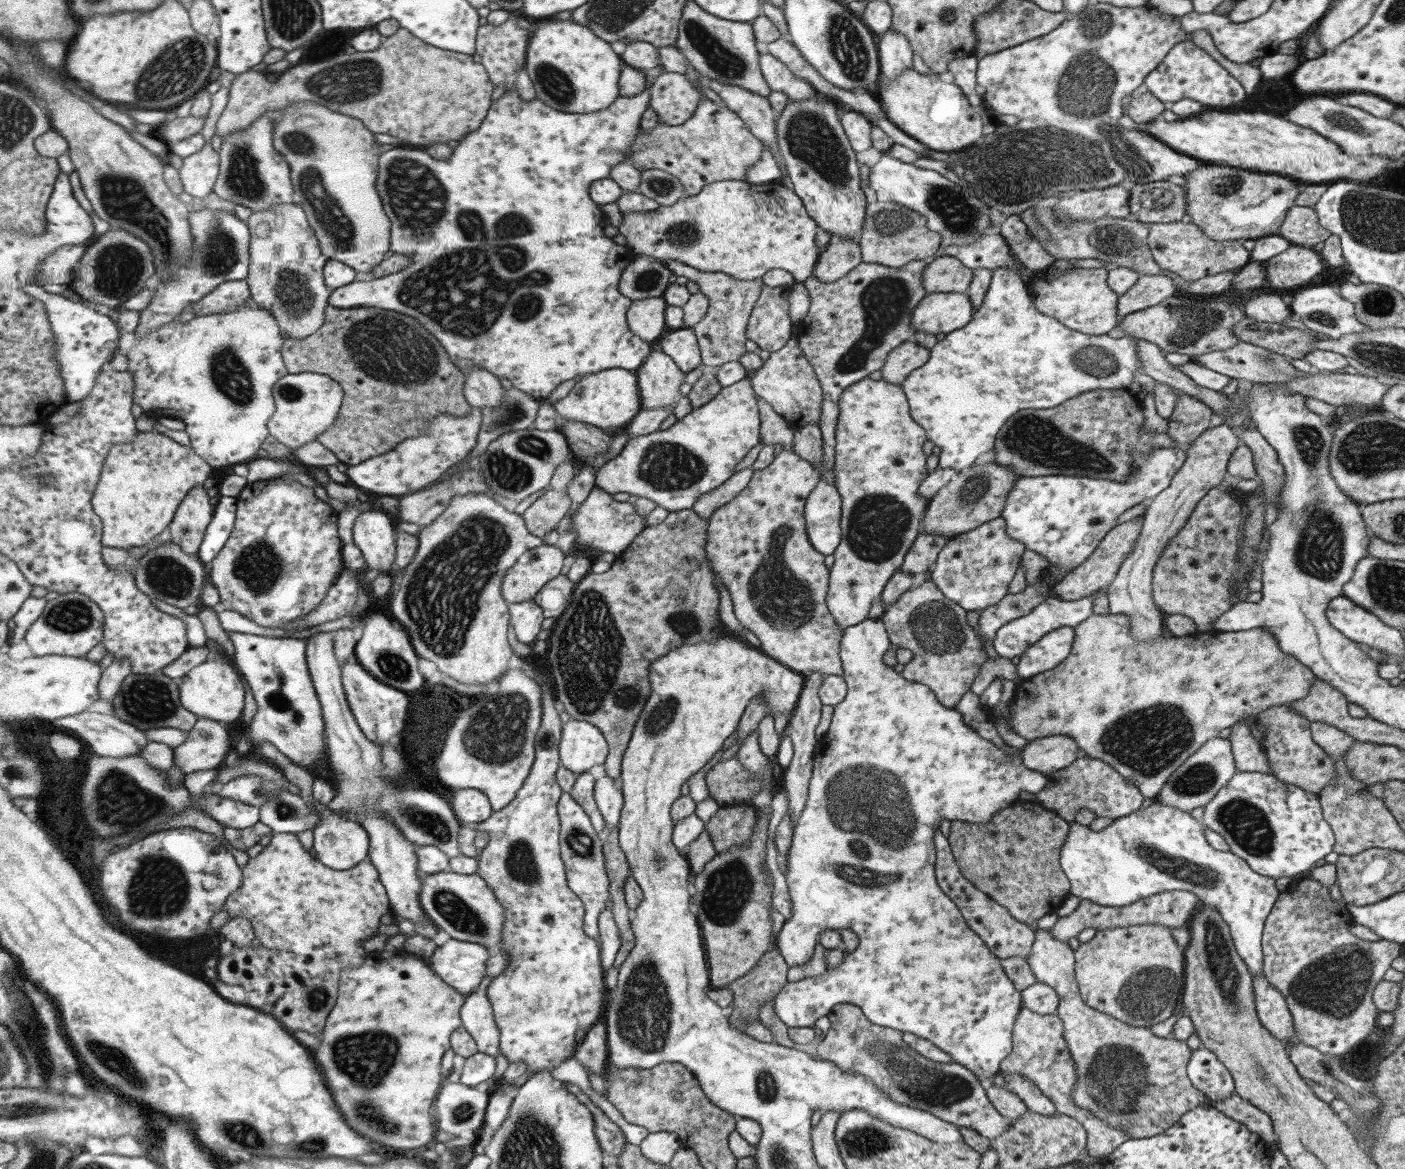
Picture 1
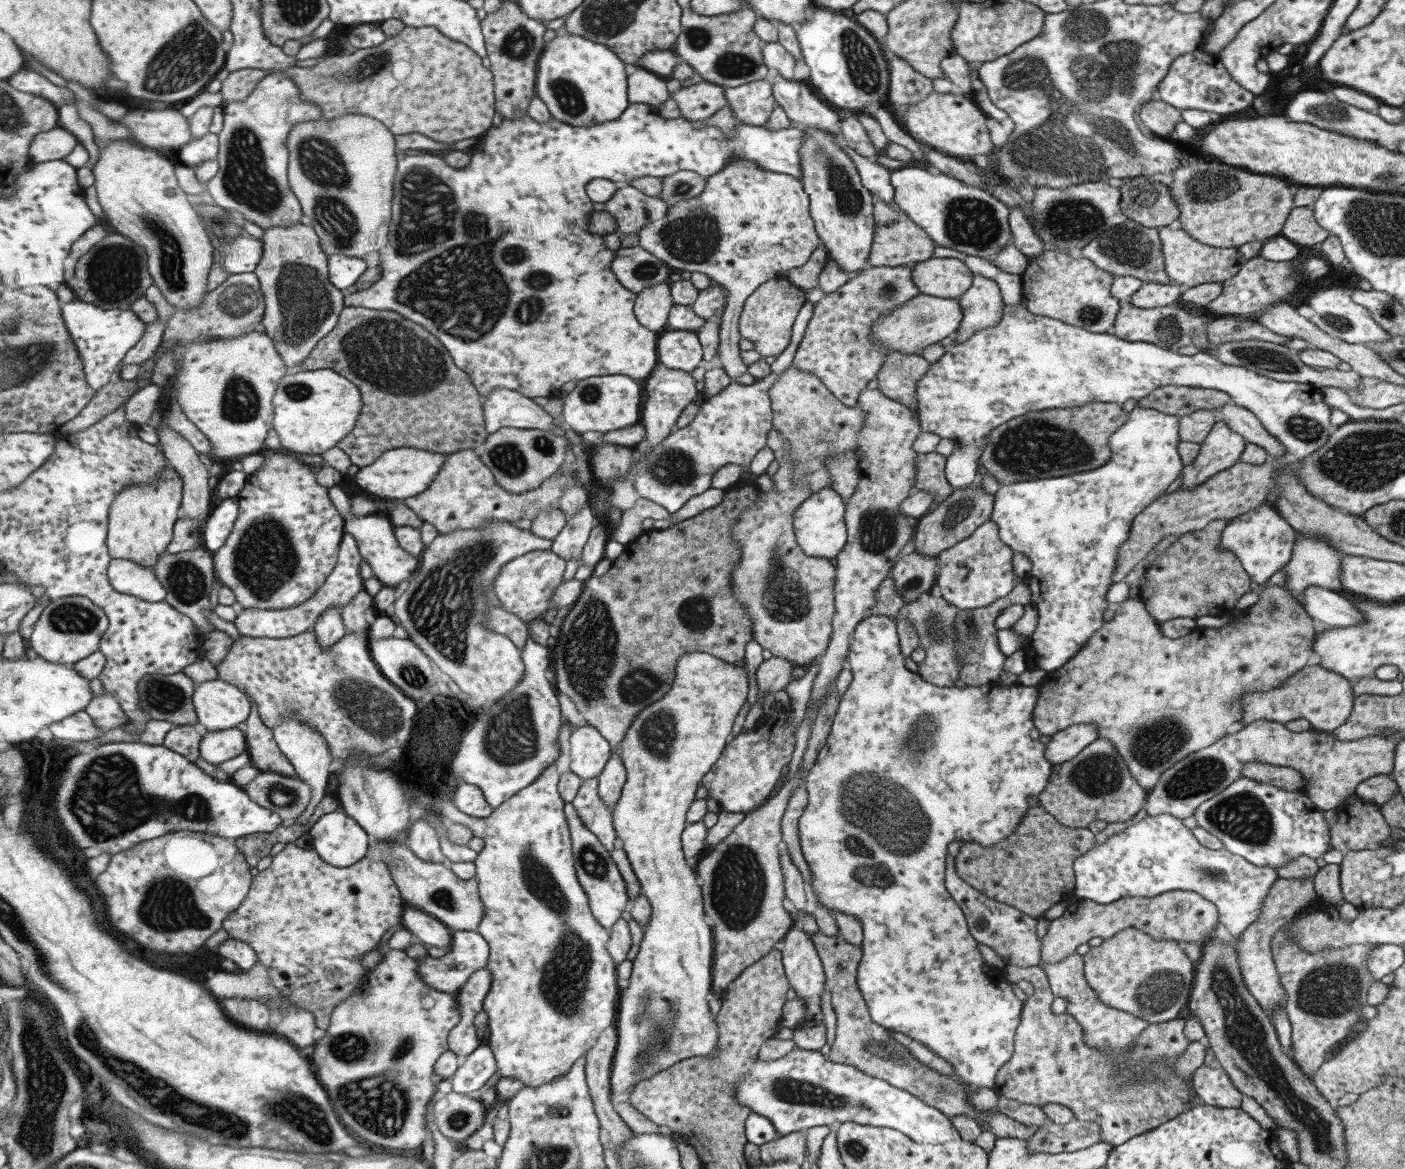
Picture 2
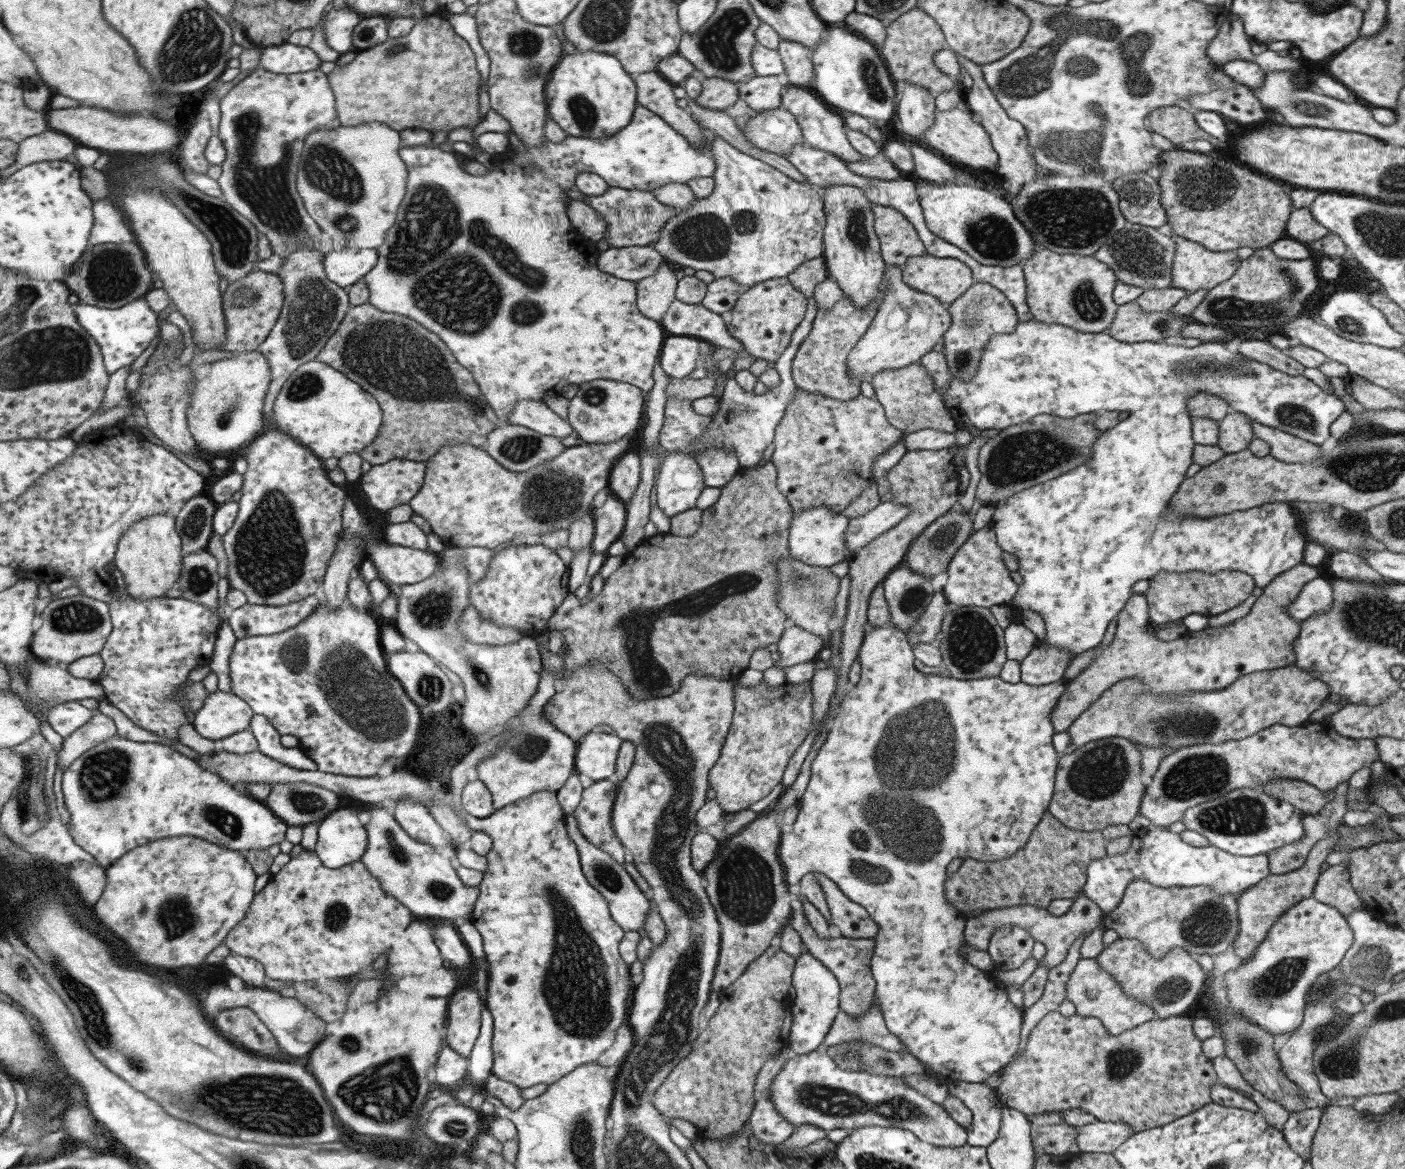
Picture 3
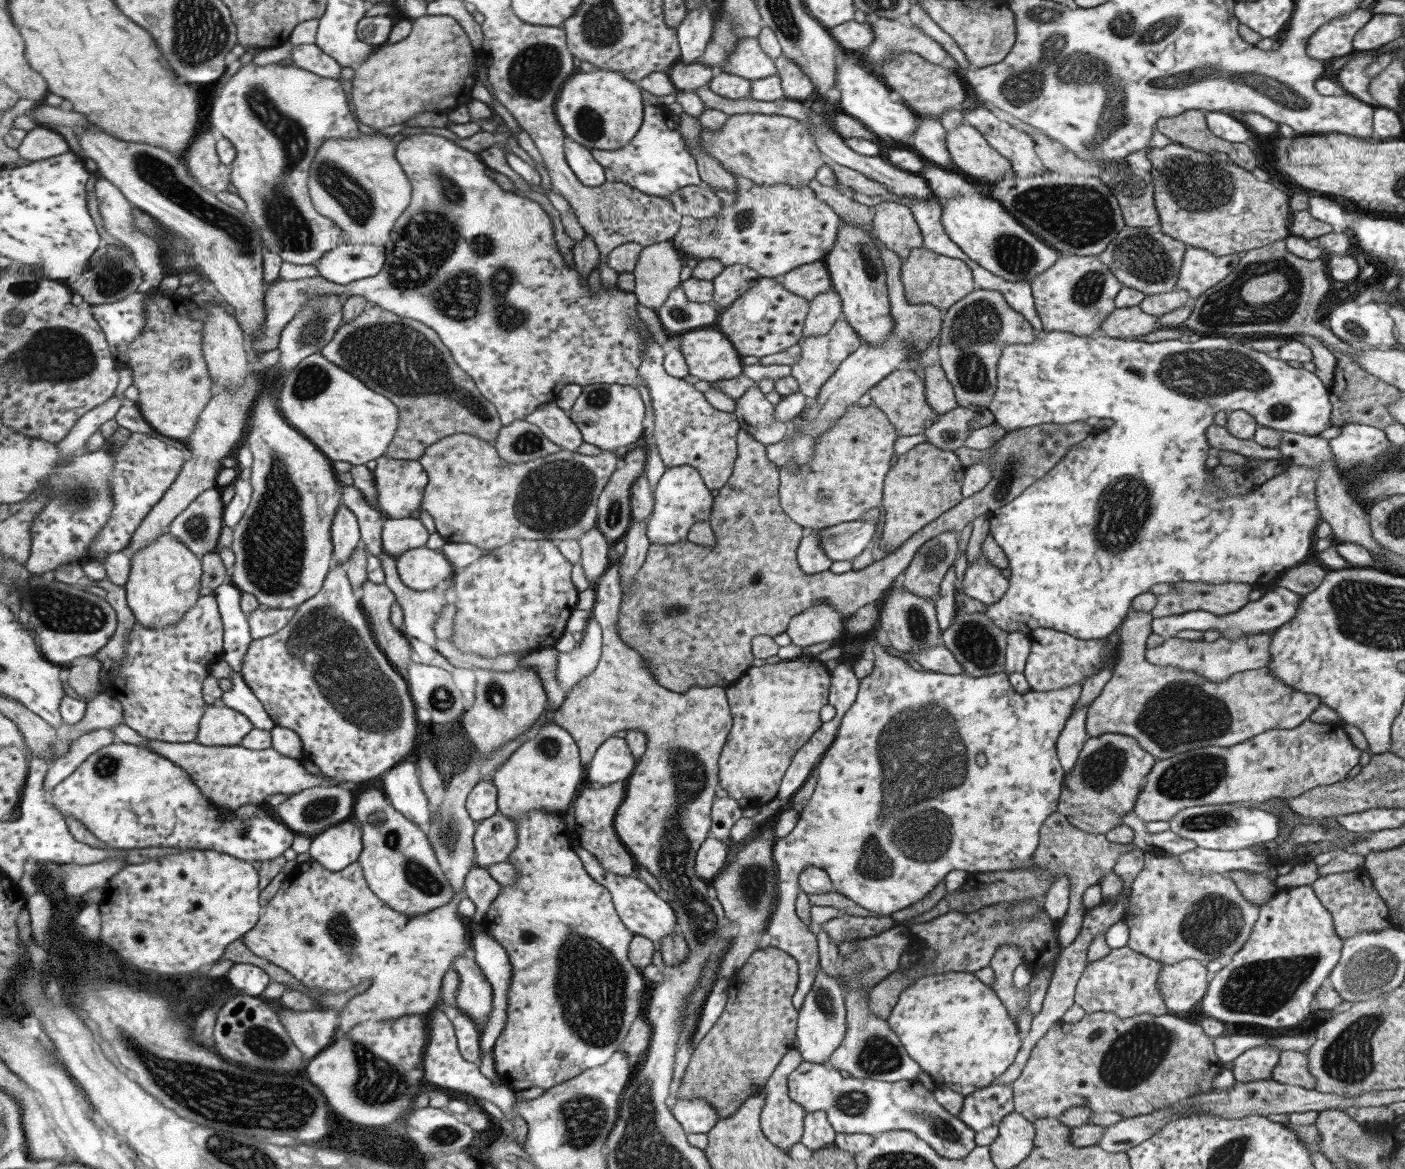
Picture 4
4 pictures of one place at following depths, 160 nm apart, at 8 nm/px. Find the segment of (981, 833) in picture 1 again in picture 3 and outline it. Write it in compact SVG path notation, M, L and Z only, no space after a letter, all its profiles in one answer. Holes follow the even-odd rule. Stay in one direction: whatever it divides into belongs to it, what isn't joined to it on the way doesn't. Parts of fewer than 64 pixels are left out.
M1046 811L1031 831L1027 843L1015 854L991 862L962 859L957 871L945 879L945 900L963 916L969 911L1009 906L1046 909L1055 899L1074 900L1085 884L1087 864L1107 855L1105 844L1099 831L1071 830Z

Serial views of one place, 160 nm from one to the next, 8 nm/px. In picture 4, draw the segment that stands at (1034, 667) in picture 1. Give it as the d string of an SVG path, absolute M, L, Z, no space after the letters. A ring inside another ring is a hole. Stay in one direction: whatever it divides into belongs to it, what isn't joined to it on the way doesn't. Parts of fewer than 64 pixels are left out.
M1181 325L1179 327L1171 327L1173 330L1177 330L1181 333L1181 338L1179 340L1161 340L1159 342L1147 341L1137 341L1131 339L1115 339L1110 337L1099 337L1088 338L1083 336L1074 336L1071 333L1067 332L1058 332L1050 331L1043 333L1033 334L1033 340L1027 344L1006 344L1001 353L999 353L999 361L997 361L997 367L995 367L996 373L996 389L992 399L989 401L987 410L994 416L994 423L999 425L1003 430L1015 431L1016 429L1023 429L1026 427L1033 427L1039 424L1052 423L1052 424L1068 424L1071 422L1077 422L1078 420L1113 420L1114 424L1105 430L1095 431L1092 434L1088 435L1085 440L1081 440L1078 443L1072 444L1067 452L1058 460L1058 463L1055 464L1050 471L1047 471L1041 478L1034 480L1033 484L1030 484L1022 493L1019 493L1011 502L1003 504L1001 508L995 508L992 514L988 515L989 517L989 528L988 534L992 536L992 539L998 544L998 547L1002 550L1002 553L1007 559L1007 567L1011 576L1008 578L1008 589L1001 595L1001 598L994 602L992 605L984 605L982 613L993 623L993 626L1003 630L1003 632L1033 632L1036 628L1050 628L1051 630L1056 630L1057 632L1064 632L1065 634L1070 634L1075 638L1080 638L1081 640L1091 640L1098 638L1106 638L1108 634L1111 634L1113 630L1116 630L1118 626L1122 623L1122 620L1125 618L1125 615L1131 610L1131 601L1135 596L1147 592L1153 584L1161 584L1161 582L1173 583L1173 582L1204 582L1205 584L1225 584L1226 582L1242 582L1243 584L1269 584L1273 580L1277 580L1283 572L1287 569L1291 569L1296 565L1299 565L1299 562L1303 560L1304 556L1307 556L1307 550L1311 548L1311 534L1315 532L1317 526L1317 519L1319 517L1319 511L1316 507L1316 480L1320 472L1315 468L1304 467L1303 465L1296 465L1291 462L1286 462L1283 460L1281 463L1286 464L1286 471L1283 471L1282 474L1272 476L1269 480L1265 480L1264 483L1259 484L1257 488L1254 488L1252 491L1247 491L1242 495L1223 495L1224 492L1221 489L1218 489L1215 485L1212 485L1212 478L1210 477L1210 469L1205 467L1205 458L1208 456L1210 449L1209 443L1205 440L1205 432L1207 428L1211 427L1213 422L1213 417L1217 412L1223 411L1235 411L1235 410L1244 410L1248 412L1255 420L1256 424L1260 427L1271 428L1273 430L1281 432L1291 432L1307 436L1317 436L1319 432L1323 432L1329 427L1329 415L1330 415L1330 404L1327 399L1327 388L1324 387L1324 384L1321 382L1321 379L1307 370L1302 368L1291 368L1287 366L1285 361L1275 360L1275 358L1270 358L1268 353L1262 353L1255 351L1250 348L1248 345L1243 345L1240 347L1240 344L1233 339L1227 338L1213 338L1202 336L1195 342L1190 342L1189 337L1194 334L1194 331L1190 331L1187 327Z

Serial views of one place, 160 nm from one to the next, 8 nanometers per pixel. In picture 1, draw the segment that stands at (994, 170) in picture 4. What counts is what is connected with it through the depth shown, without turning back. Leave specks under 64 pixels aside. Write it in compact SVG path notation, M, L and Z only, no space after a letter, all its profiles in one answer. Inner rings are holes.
M912 68L904 70L895 80L886 80L879 74L877 87L878 99L881 110L888 121L891 121L901 132L925 144L931 150L951 152L973 145L981 137L981 113L977 112L970 104L963 92L953 83L943 82L938 75L921 75Z

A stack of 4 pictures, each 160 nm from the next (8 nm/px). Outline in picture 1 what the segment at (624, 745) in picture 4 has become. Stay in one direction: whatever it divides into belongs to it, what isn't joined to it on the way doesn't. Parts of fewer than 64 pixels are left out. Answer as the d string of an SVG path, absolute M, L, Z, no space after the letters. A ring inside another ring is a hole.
M570 718L564 723L560 759L569 771L580 776L599 764L605 766L609 755L610 744L602 729L581 718Z

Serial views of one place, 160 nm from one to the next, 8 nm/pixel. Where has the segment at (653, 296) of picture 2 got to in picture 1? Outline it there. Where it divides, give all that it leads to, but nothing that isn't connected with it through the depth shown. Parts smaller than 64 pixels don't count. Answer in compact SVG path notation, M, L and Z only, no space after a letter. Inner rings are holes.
M664 296L633 301L630 311L627 312L631 332L656 345L668 333L667 308Z

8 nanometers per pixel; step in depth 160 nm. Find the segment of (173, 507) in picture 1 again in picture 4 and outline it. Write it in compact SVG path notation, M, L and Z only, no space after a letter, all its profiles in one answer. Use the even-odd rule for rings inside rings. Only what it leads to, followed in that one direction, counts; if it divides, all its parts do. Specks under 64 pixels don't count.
M172 534L161 535L153 544L131 555L132 571L126 591L136 620L147 628L167 628L180 622L199 602L203 563L183 541Z

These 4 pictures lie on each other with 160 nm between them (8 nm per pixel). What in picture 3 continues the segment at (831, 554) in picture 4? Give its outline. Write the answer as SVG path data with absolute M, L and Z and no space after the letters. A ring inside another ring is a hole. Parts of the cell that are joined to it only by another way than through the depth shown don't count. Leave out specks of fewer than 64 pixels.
M892 502L879 503L863 516L848 519L842 532L844 543L850 555L854 555L861 547L865 547L874 537L883 534L895 523L898 523L908 511L906 504Z

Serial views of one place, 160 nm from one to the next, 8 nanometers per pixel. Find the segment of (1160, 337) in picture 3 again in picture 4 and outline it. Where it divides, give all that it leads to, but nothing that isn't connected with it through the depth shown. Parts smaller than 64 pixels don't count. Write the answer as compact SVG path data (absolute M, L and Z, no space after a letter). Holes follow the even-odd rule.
M1138 306L1115 308L1103 322L1099 329L1105 337L1115 339L1131 339L1145 336L1149 332L1159 329L1157 317L1143 313Z

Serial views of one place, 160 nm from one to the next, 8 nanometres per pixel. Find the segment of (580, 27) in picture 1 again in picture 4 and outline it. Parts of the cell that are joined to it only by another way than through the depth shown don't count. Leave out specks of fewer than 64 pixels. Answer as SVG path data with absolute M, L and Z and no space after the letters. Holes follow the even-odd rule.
M596 67L596 71L583 72L580 69L567 79L567 82L559 94L556 103L556 113L559 122L562 124L566 136L575 142L582 144L588 149L619 150L626 147L635 136L638 135L643 126L644 115L646 114L646 101L641 96L639 83L627 80L618 69L605 69Z

